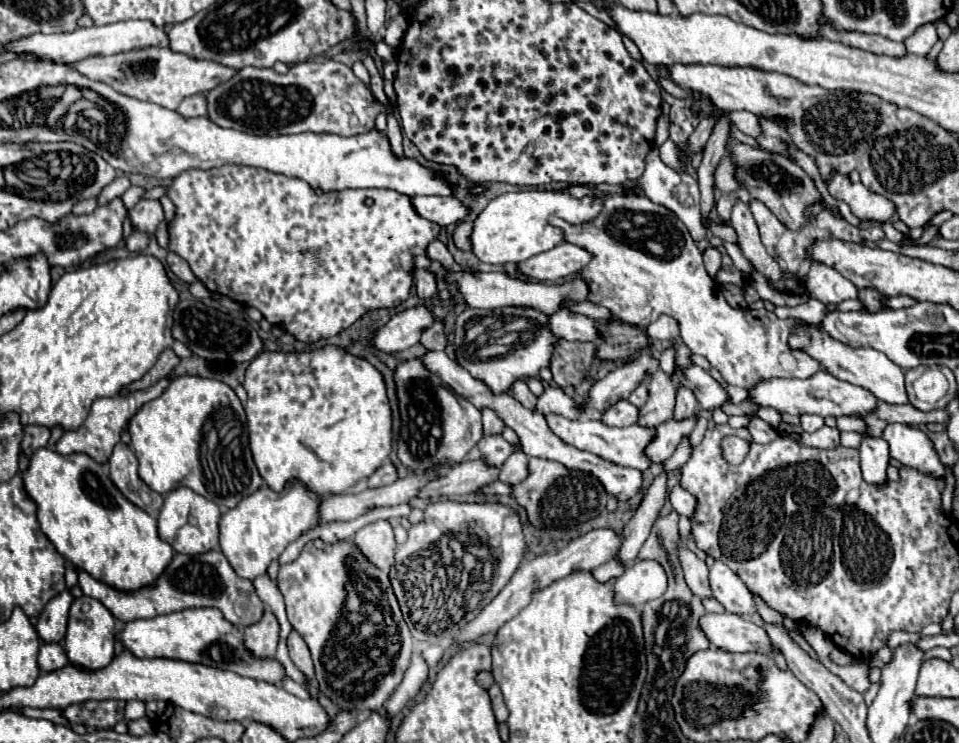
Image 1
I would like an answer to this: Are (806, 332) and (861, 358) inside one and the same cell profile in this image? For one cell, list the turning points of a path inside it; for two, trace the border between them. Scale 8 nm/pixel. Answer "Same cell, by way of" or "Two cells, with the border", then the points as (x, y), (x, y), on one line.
Same cell, by way of (815, 334), (823, 353)

